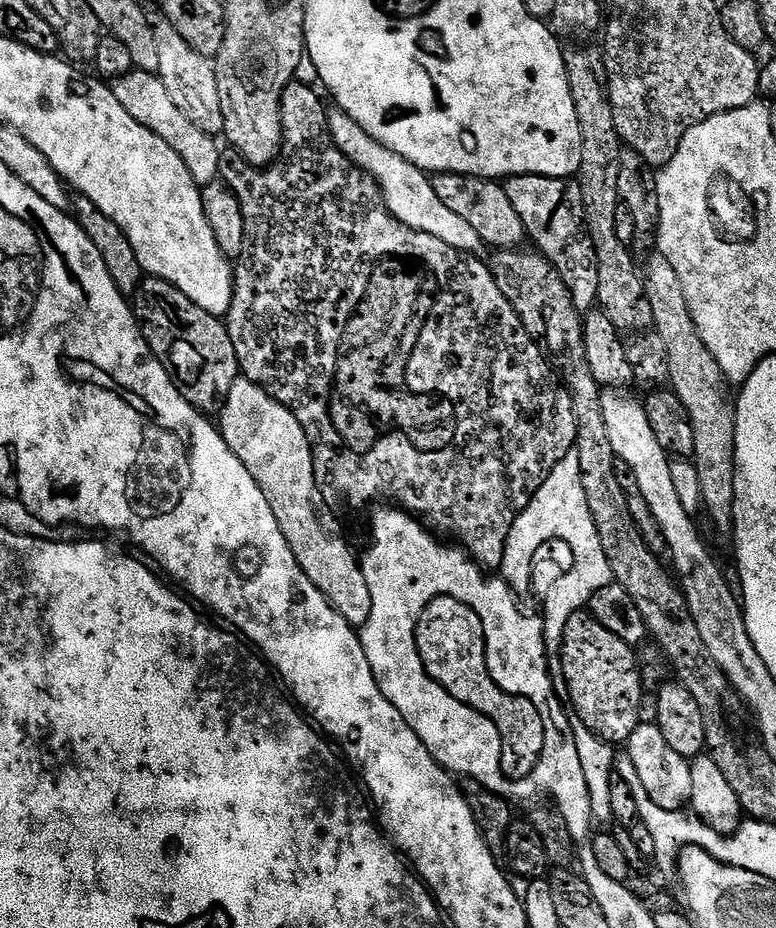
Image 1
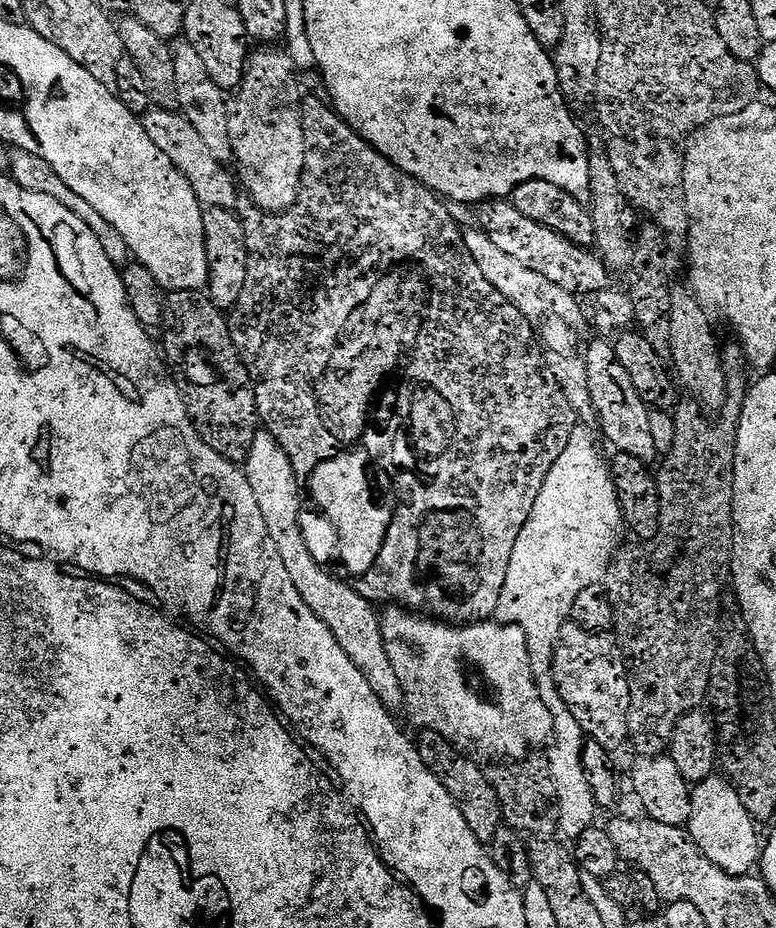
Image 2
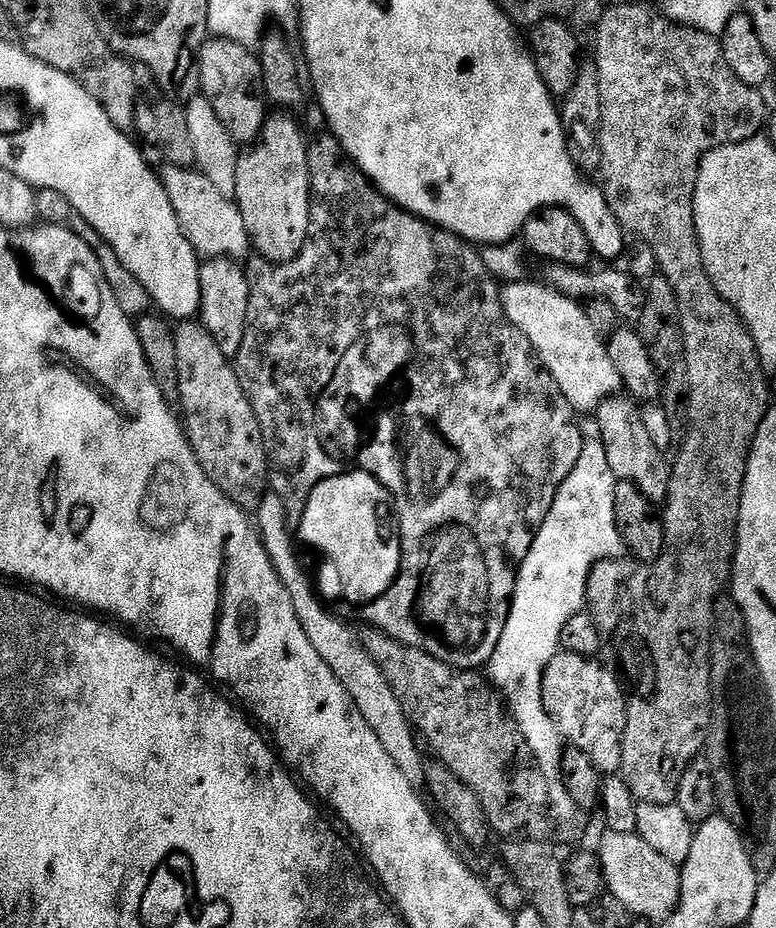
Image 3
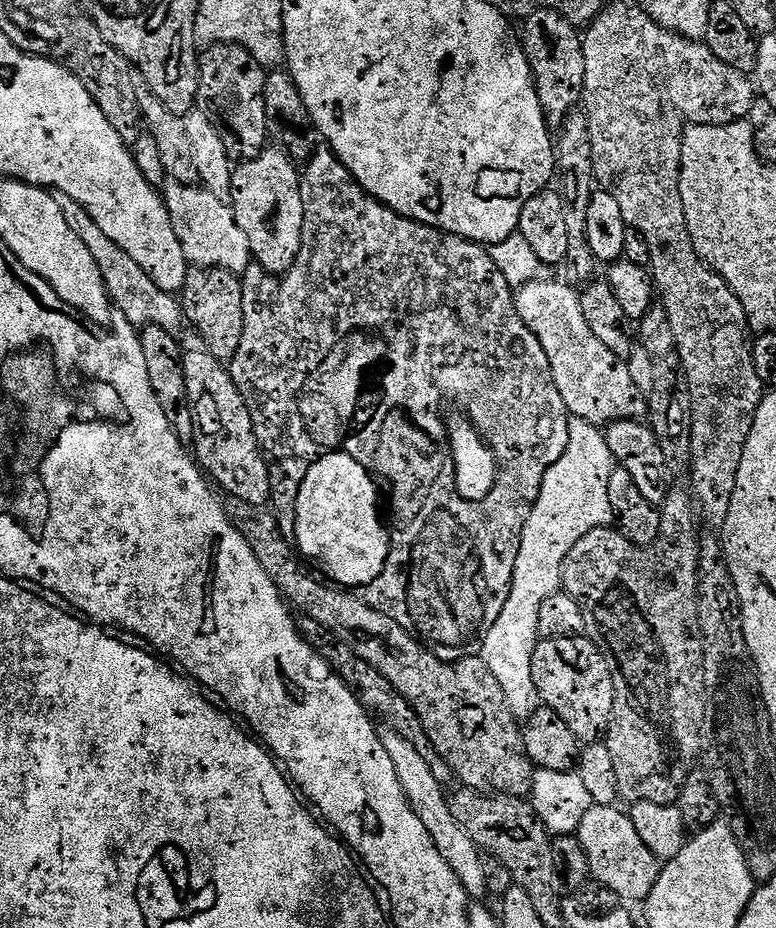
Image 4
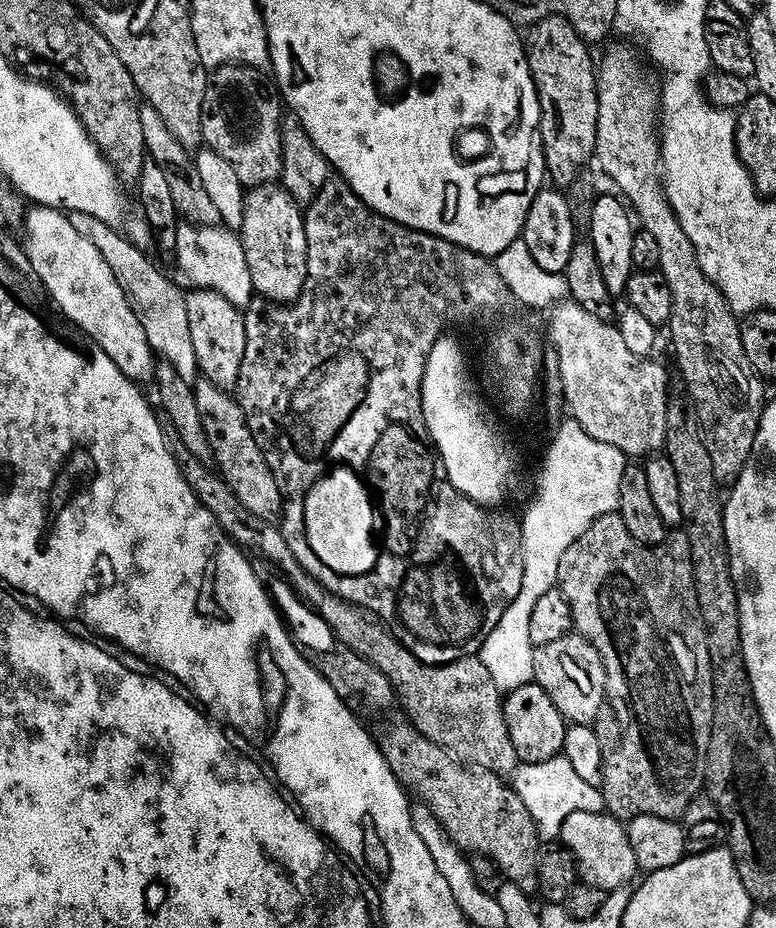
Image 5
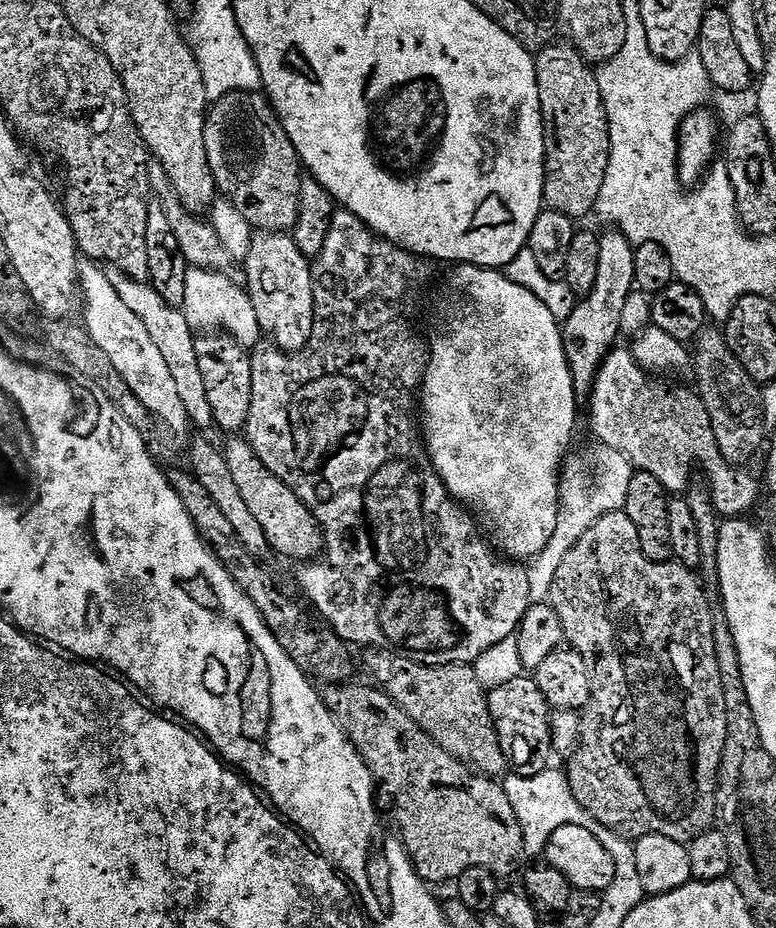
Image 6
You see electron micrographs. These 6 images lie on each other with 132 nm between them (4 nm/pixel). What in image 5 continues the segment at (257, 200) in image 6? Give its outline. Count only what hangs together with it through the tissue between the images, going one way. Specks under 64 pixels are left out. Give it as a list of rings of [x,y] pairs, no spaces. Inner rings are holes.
[[[227,66],[211,73],[203,98],[203,141],[220,158],[230,163],[245,188],[260,188],[282,171],[281,105],[266,100],[257,75],[246,67]]]

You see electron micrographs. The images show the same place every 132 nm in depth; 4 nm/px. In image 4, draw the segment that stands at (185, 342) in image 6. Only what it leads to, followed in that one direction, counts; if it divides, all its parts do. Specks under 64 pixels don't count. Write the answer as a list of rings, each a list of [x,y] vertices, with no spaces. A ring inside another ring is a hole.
[[[70,199],[63,201],[64,213],[72,221],[72,229],[83,238],[88,249],[94,254],[100,266],[100,272],[104,275],[104,282],[108,285],[108,291],[114,297],[115,303],[124,311],[123,319],[133,326],[154,326],[164,327],[166,331],[176,334],[179,333],[180,323],[185,323],[186,317],[181,301],[173,293],[159,288],[154,281],[126,254],[117,246],[113,240],[106,238],[106,234],[94,222],[94,218],[84,211],[78,202]]]

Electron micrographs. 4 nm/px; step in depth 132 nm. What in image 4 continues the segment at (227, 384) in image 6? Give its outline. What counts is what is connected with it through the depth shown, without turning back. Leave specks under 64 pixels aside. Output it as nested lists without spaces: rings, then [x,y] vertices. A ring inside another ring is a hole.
[[[197,268],[189,271],[182,289],[182,307],[187,323],[197,328],[199,335],[222,362],[236,359],[244,333],[244,285],[241,277],[224,268]]]

